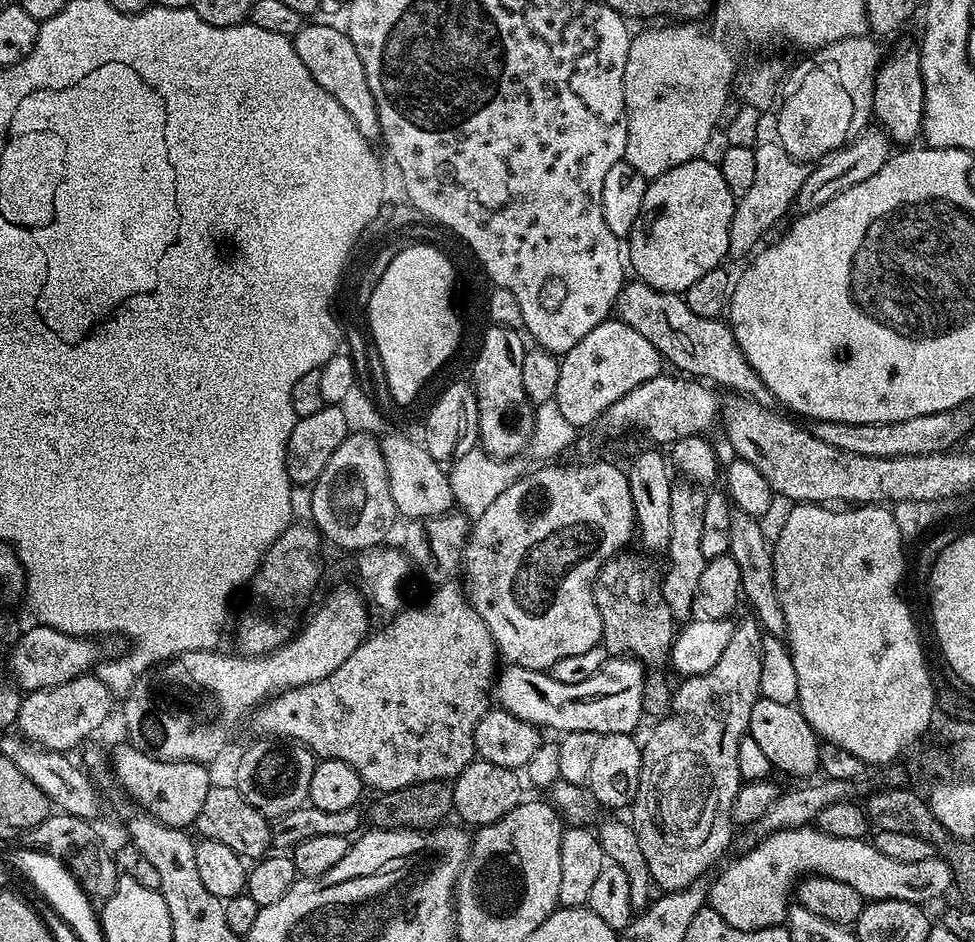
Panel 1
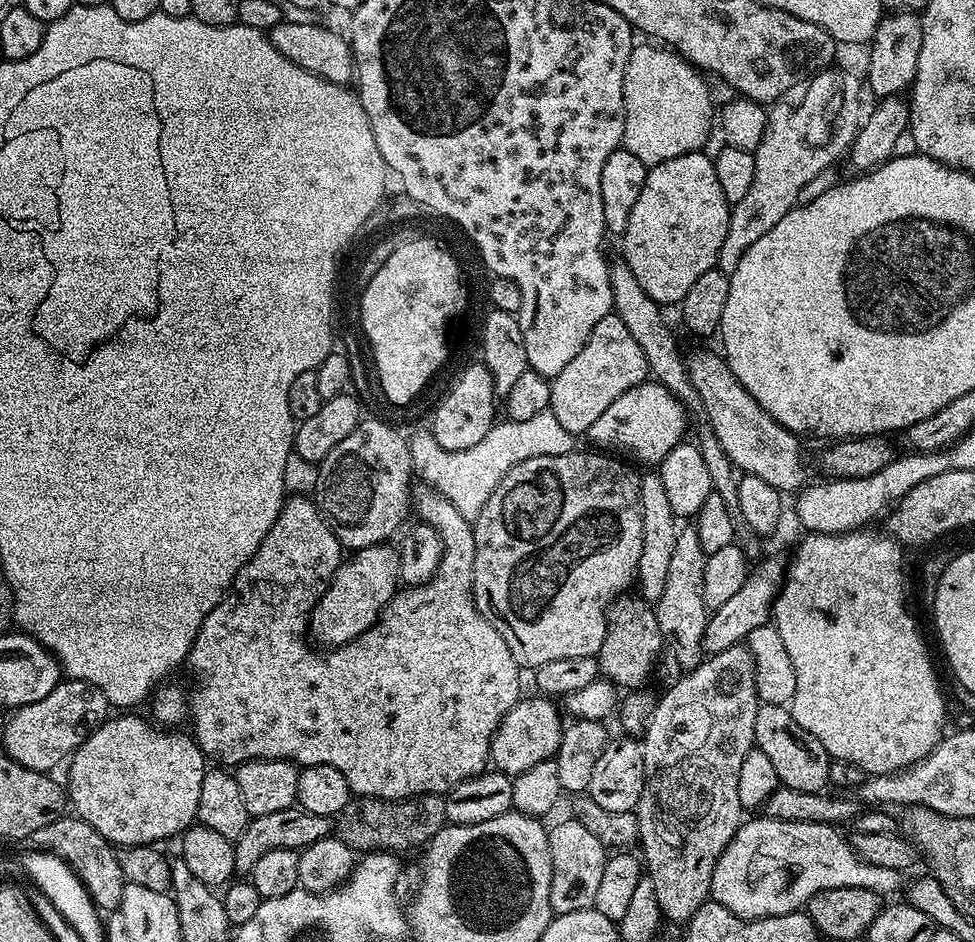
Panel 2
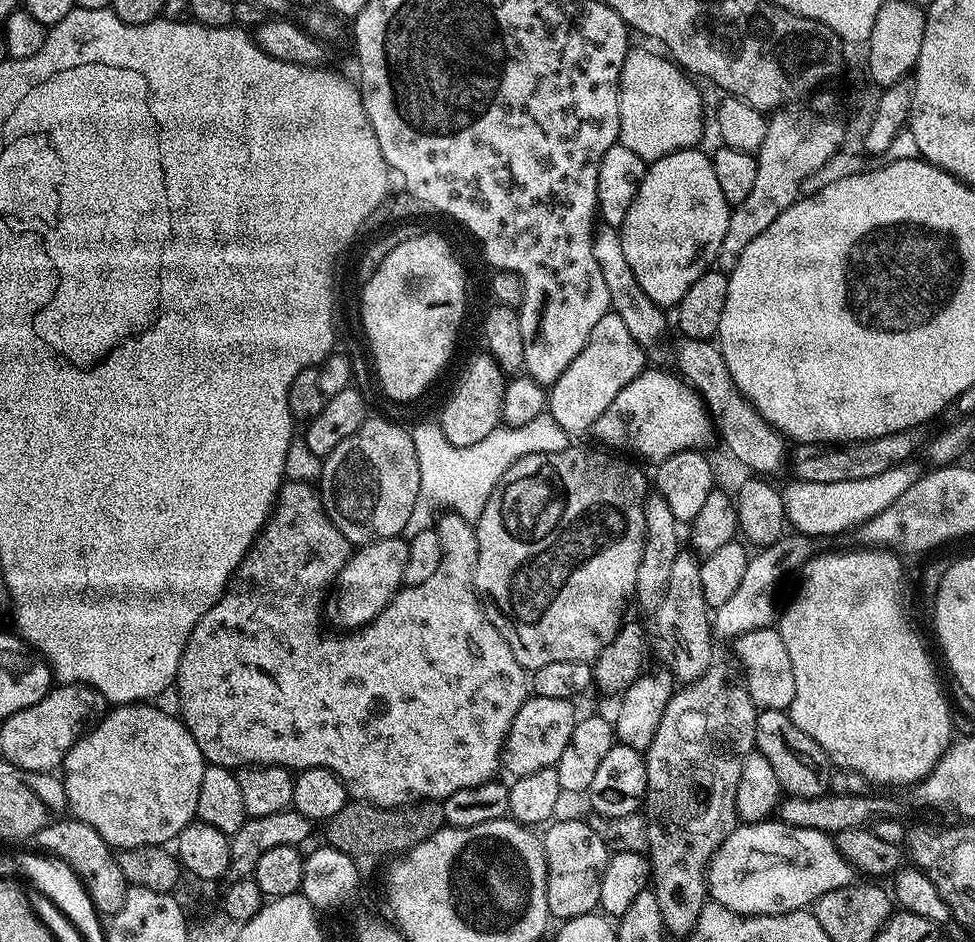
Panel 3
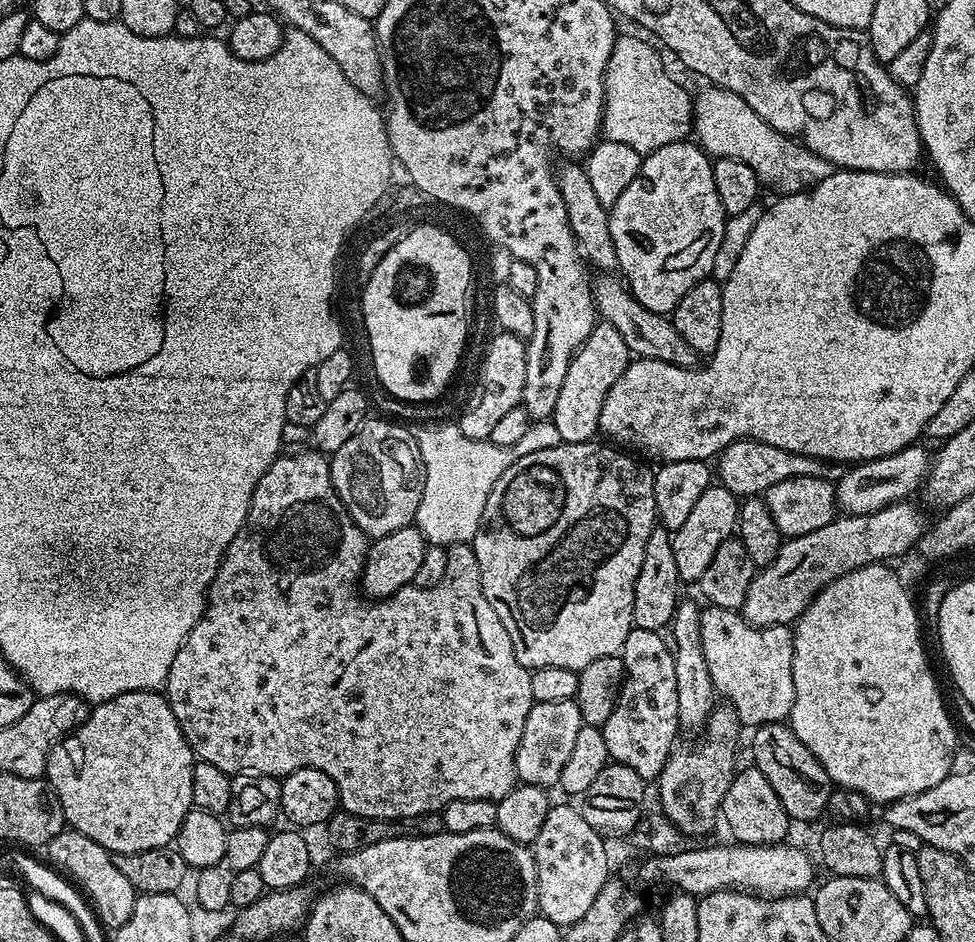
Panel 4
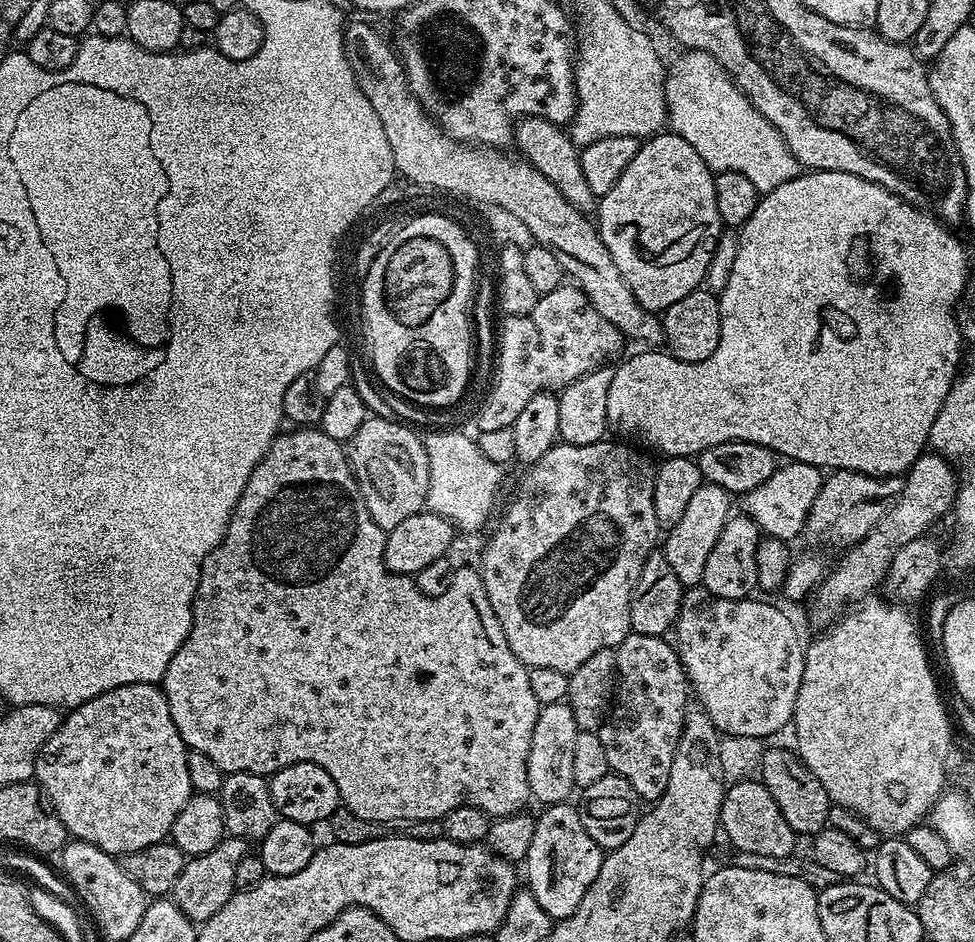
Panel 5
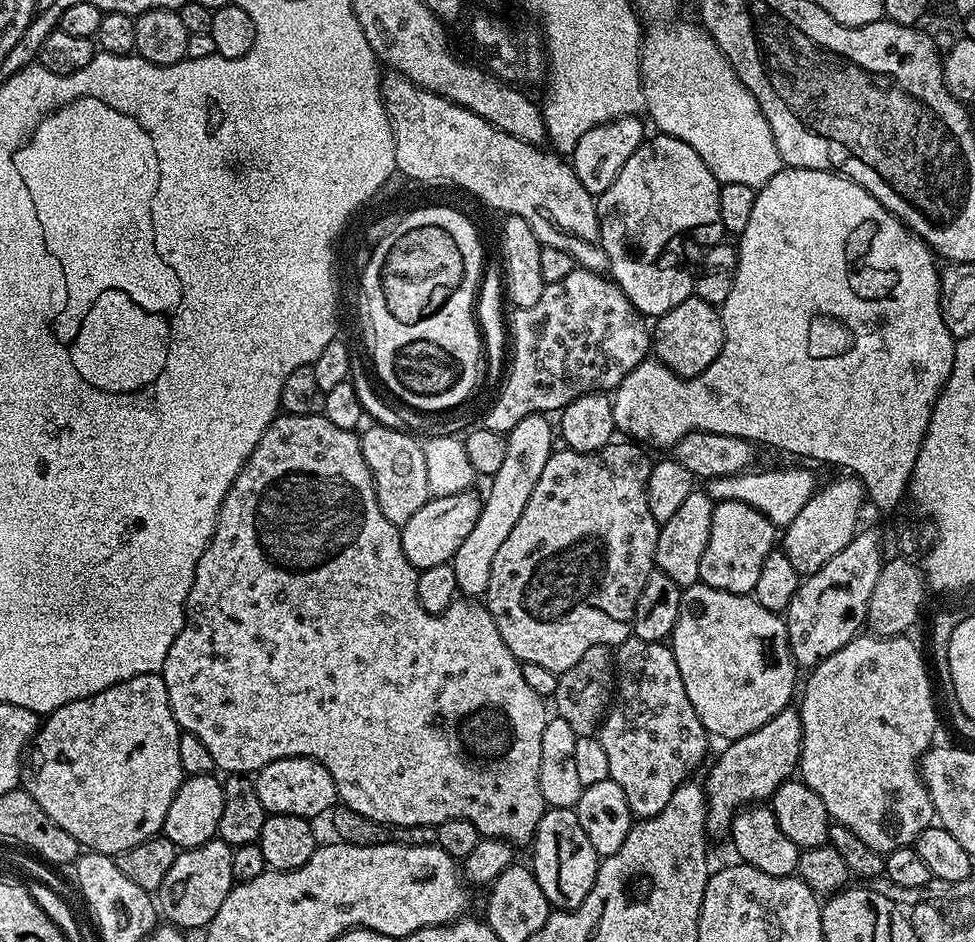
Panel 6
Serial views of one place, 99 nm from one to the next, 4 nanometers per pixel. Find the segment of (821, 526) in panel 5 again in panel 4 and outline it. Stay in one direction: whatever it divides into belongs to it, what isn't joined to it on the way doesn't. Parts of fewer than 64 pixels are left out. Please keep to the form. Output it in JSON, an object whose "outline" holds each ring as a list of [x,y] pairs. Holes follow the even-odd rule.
{"outline":[[[917,442],[901,452],[895,452],[893,456],[853,463],[841,480],[834,484],[839,511],[849,516],[870,514],[891,504],[907,501],[919,488],[921,491],[934,459],[933,453],[928,453],[922,445]]]}

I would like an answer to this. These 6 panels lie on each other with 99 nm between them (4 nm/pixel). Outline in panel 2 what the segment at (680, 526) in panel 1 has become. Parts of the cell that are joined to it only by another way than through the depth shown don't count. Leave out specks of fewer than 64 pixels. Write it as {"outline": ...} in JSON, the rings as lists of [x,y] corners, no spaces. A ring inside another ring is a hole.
{"outline":[[[694,526],[681,527],[676,534],[674,542],[674,555],[670,558],[670,570],[666,577],[666,587],[662,589],[662,598],[654,602],[658,630],[662,634],[667,651],[672,651],[672,656],[681,664],[681,669],[697,668],[701,660],[705,659],[704,635],[708,625],[710,610],[702,598],[702,578],[706,570],[707,555],[702,550],[702,542],[698,542],[698,530]]]}

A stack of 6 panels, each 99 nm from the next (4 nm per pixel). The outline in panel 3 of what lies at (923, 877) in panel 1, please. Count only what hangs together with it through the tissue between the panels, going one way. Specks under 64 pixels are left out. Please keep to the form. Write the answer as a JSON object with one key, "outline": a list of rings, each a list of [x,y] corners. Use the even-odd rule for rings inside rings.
{"outline":[[[769,818],[760,824],[741,823],[733,828],[708,862],[706,892],[715,903],[743,916],[781,916],[807,909],[815,905],[822,894],[830,894],[830,890],[838,890],[853,880],[854,869],[838,854],[838,846],[829,833],[802,830],[802,826],[790,826],[779,818]]]}

